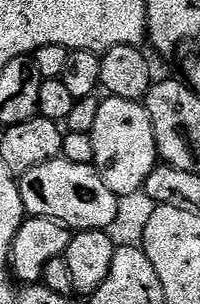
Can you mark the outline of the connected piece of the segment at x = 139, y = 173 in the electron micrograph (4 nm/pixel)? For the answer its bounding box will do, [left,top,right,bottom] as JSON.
[90,97,160,200]

